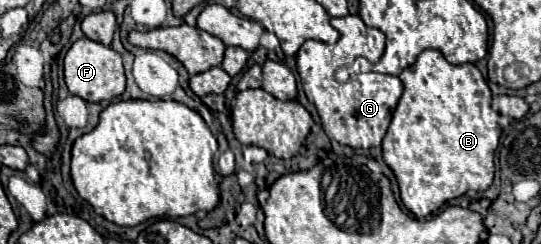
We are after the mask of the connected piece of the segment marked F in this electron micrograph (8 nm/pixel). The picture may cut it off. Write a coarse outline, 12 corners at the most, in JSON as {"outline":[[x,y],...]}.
{"outline":[[76,40],[64,58],[68,90],[86,102],[126,88],[122,56]]}

